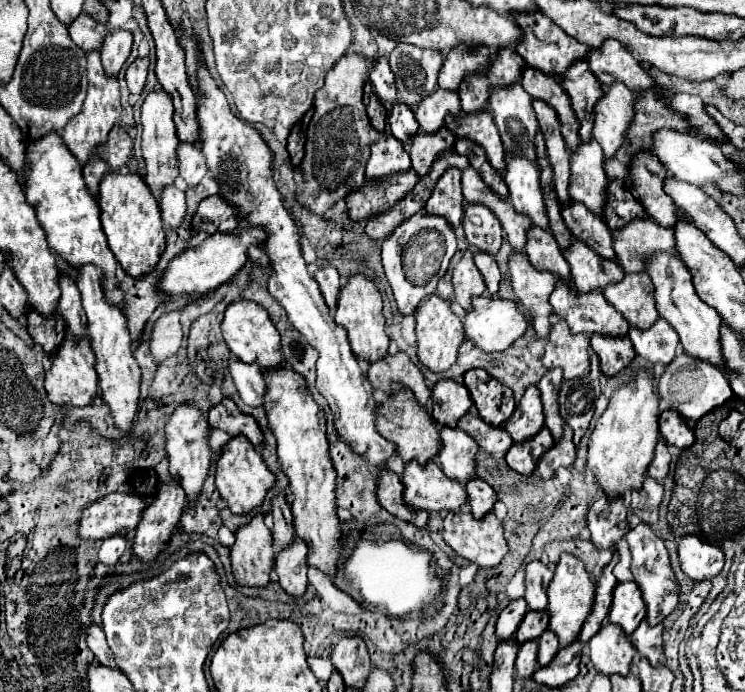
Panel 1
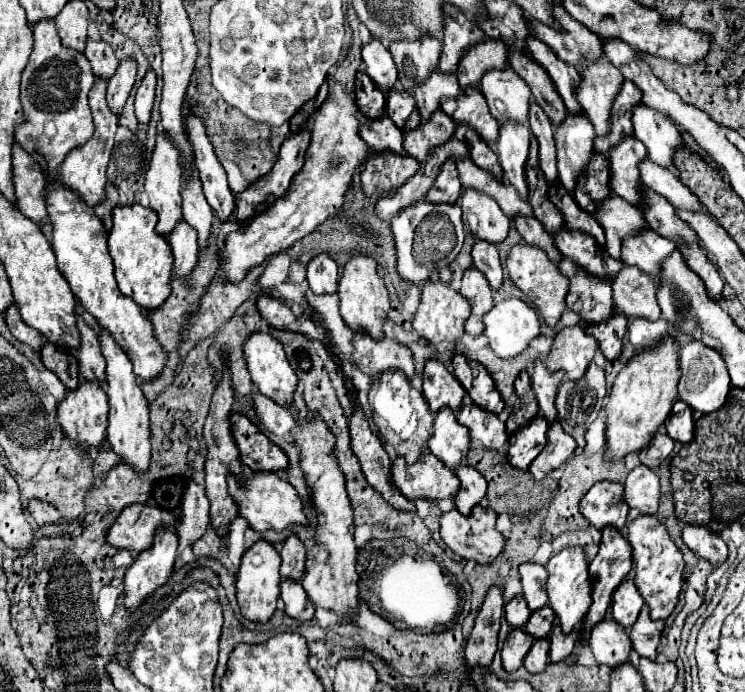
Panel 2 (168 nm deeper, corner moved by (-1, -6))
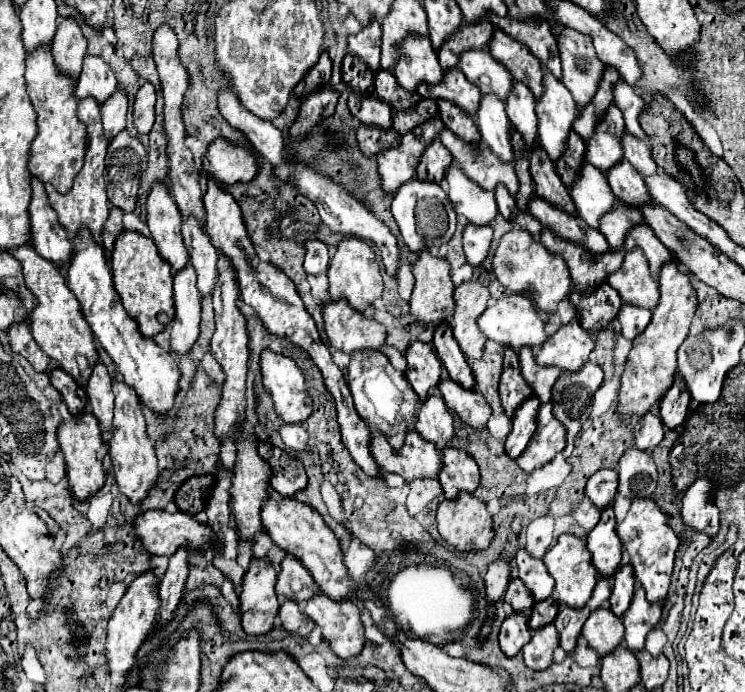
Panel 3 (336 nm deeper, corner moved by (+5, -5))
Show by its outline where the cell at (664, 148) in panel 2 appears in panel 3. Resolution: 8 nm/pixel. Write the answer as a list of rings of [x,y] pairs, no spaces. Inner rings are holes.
[[[619,80],[615,84],[615,106],[619,106],[619,110],[623,112],[627,132],[633,134],[635,138],[643,140],[645,132],[639,124],[639,116],[645,112],[647,104],[643,102],[643,98],[639,94],[635,94],[635,90],[631,86],[625,86],[623,80]]]

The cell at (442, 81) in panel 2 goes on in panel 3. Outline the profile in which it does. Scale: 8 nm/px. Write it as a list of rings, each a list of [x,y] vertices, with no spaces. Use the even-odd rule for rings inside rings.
[[[413,36],[401,44],[401,62],[397,62],[395,78],[407,92],[417,92],[417,86],[423,82],[439,84],[443,80],[437,52],[429,46],[427,38]]]

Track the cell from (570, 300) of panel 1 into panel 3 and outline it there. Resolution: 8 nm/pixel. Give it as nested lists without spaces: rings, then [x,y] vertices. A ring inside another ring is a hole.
[[[543,228],[541,232],[541,242],[551,254],[557,254],[565,260],[571,272],[573,288],[577,292],[589,292],[593,288],[599,288],[609,278],[609,274],[613,274],[613,270],[621,268],[625,256],[625,252],[621,250],[621,252],[603,254],[601,258],[593,258],[593,254],[585,252],[583,246],[573,246],[573,242],[565,242],[557,238],[547,228]]]

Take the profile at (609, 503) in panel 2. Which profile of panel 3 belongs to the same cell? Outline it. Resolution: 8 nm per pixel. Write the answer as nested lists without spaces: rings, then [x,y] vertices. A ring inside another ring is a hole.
[[[601,470],[595,472],[587,486],[585,496],[591,500],[591,504],[599,510],[605,510],[613,504],[613,498],[617,494],[617,472],[615,470]]]

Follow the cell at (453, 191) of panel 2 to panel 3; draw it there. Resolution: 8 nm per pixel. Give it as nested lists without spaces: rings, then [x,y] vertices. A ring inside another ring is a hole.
[[[437,138],[421,156],[421,164],[417,166],[417,178],[421,182],[439,184],[445,178],[451,162],[453,162],[453,156],[449,154],[449,150],[445,150],[441,140]]]

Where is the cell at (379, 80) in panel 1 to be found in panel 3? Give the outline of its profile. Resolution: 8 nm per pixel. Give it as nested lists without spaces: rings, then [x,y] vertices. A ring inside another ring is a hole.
[[[373,20],[359,34],[349,36],[349,52],[353,56],[357,56],[359,60],[363,60],[373,74],[377,74],[377,70],[381,70],[381,66],[379,66],[379,58],[381,58],[381,24]]]

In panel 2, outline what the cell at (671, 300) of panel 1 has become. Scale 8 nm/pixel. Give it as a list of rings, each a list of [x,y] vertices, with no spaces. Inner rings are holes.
[[[645,227],[643,231],[623,239],[621,261],[625,265],[635,265],[641,271],[647,271],[653,279],[657,279],[661,261],[673,251],[675,243],[671,243],[671,239],[663,239],[663,235]]]

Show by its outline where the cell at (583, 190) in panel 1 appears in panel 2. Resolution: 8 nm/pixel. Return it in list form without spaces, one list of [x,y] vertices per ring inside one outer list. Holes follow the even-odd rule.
[[[567,113],[563,123],[555,125],[555,143],[557,143],[557,169],[559,181],[567,187],[567,191],[575,191],[577,177],[585,169],[587,161],[593,153],[595,131],[587,115],[571,115]]]

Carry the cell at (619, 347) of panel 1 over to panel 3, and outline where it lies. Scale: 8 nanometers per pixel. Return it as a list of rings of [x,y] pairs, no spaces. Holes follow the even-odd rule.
[[[601,284],[601,290],[593,290],[589,298],[581,298],[581,294],[571,294],[571,304],[579,314],[581,326],[589,332],[609,326],[621,310],[619,294],[607,284]]]

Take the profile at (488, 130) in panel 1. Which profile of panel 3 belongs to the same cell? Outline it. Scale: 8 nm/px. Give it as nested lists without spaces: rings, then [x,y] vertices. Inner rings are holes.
[[[459,68],[449,70],[449,74],[445,74],[445,82],[441,82],[441,86],[421,86],[419,96],[433,98],[433,100],[449,100],[449,102],[457,104],[471,118],[475,118],[477,106],[481,100],[481,92],[477,90],[477,86],[473,86]]]

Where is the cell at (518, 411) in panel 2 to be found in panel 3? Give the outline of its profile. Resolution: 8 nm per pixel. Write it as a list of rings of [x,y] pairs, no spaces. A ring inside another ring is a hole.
[[[505,348],[503,374],[501,374],[501,382],[499,382],[499,398],[501,398],[501,406],[503,406],[505,414],[509,418],[513,418],[515,410],[531,396],[533,396],[533,392],[529,390],[527,382],[521,376],[521,370],[519,370],[519,356],[511,348]]]

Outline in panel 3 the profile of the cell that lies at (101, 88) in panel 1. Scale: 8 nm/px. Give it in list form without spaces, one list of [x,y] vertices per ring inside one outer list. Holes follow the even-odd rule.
[[[83,98],[79,100],[79,110],[77,116],[81,116],[81,122],[87,124],[87,152],[85,152],[85,164],[81,168],[81,172],[75,176],[73,186],[69,188],[69,192],[61,194],[61,198],[57,198],[55,202],[51,202],[53,210],[59,216],[59,222],[65,226],[65,230],[69,234],[75,234],[79,228],[89,228],[95,236],[95,242],[101,244],[101,230],[105,224],[105,218],[109,216],[109,202],[107,202],[107,194],[105,194],[105,152],[107,152],[107,138],[103,134],[103,126],[101,126],[101,112],[99,112],[99,104],[95,98]]]

